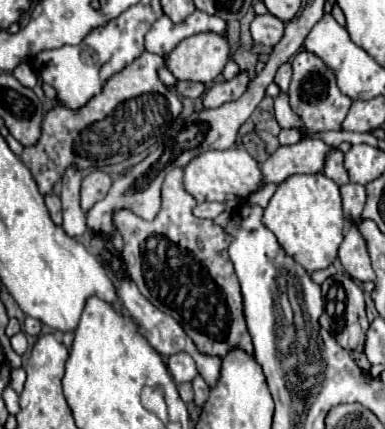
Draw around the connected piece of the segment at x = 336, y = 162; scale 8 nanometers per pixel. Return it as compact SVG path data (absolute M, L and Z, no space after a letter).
M333 147L327 151L327 157L325 157L325 165L323 165L323 173L327 177L331 177L337 185L345 185L349 183L349 175L345 171L345 165L343 165L343 153Z

